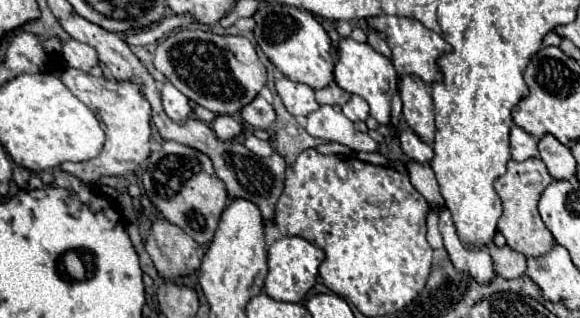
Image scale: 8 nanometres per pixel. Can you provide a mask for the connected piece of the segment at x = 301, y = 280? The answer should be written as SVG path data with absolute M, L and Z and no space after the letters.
M280 238L268 250L268 276L264 284L264 292L278 302L300 302L306 292L314 286L318 276L318 266L324 260L324 252L310 244L304 238Z

